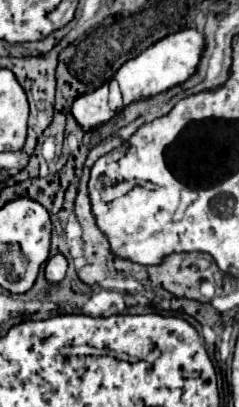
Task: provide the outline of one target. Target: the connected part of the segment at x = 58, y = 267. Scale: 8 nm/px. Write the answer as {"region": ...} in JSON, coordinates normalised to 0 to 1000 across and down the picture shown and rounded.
{"region":[[[234,624],[201,639],[201,654],[192,654],[192,688],[201,693],[251,693],[268,683],[285,663],[285,639],[268,624]]]}

